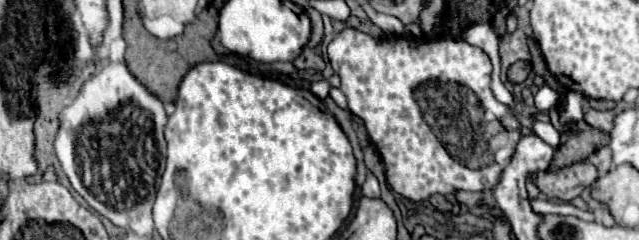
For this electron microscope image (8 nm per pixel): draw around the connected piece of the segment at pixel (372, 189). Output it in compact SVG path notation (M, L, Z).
M367 172L367 180L365 180L365 184L361 186L361 192L363 192L363 196L367 196L367 198L377 198L377 196L381 194L379 182L377 182L377 178L375 178L373 172Z

